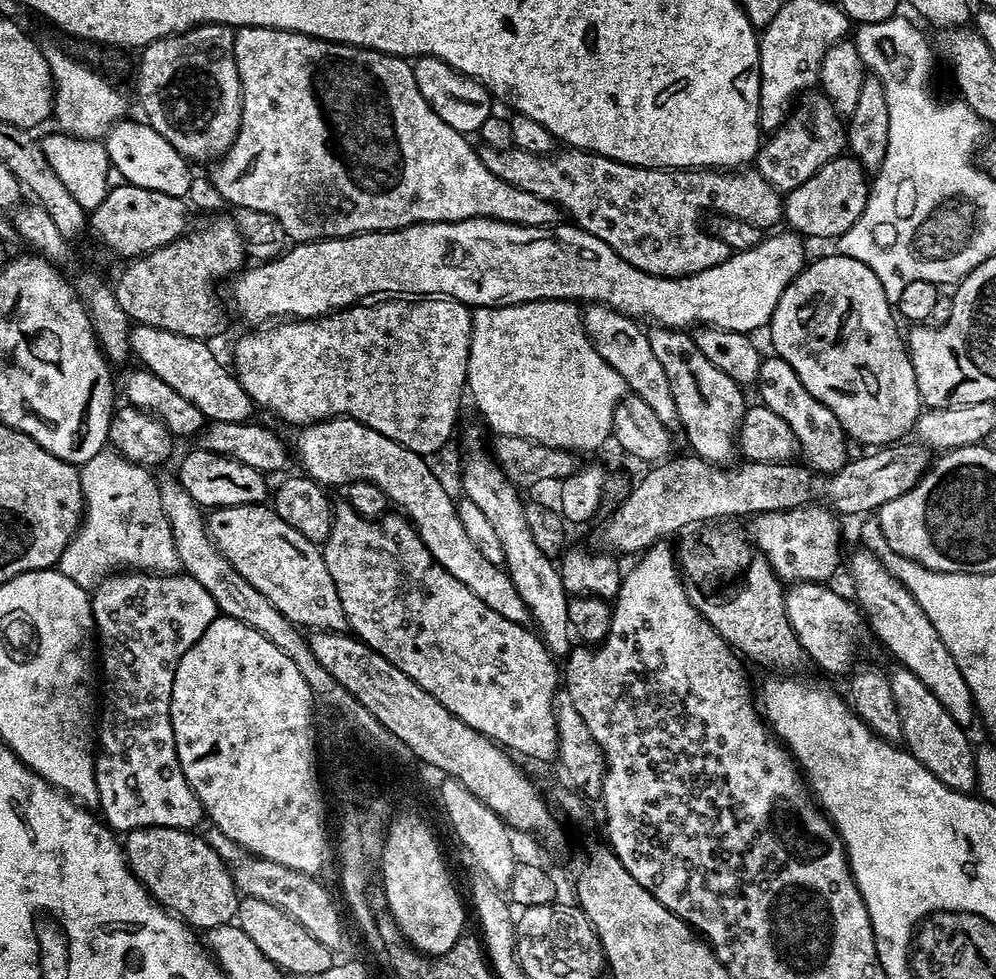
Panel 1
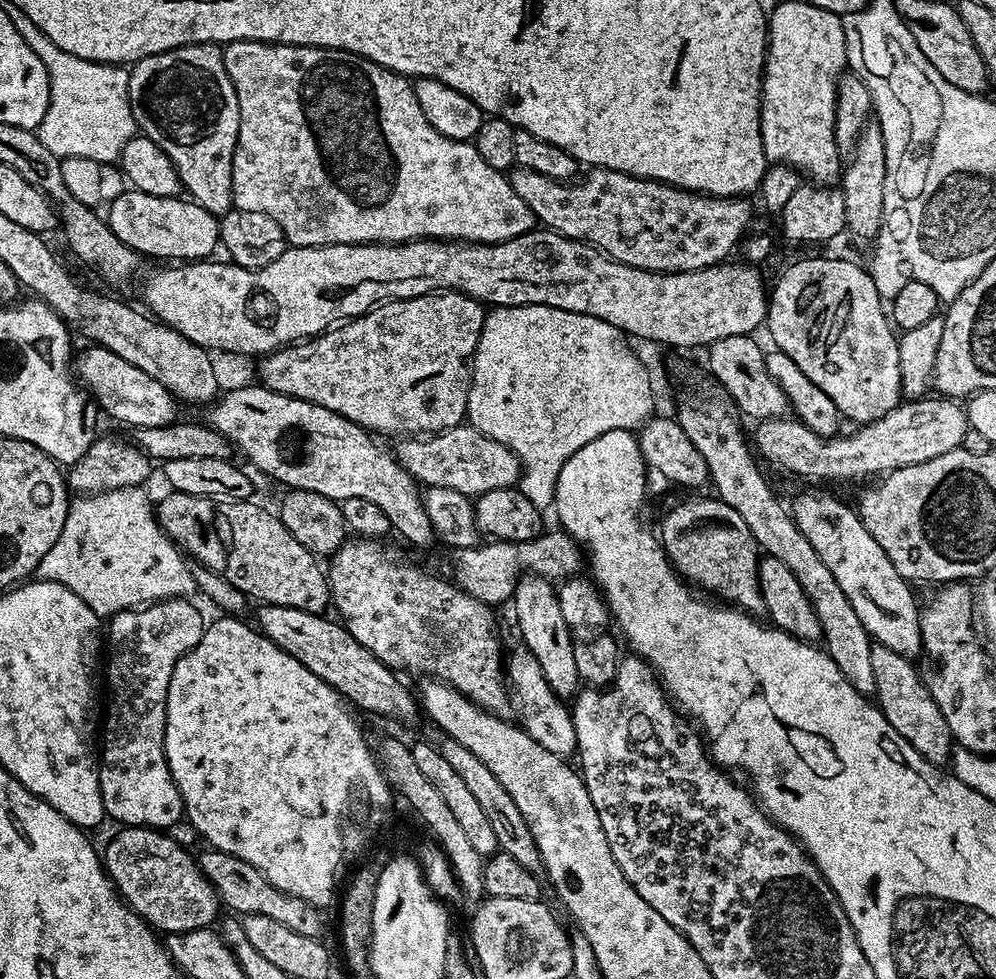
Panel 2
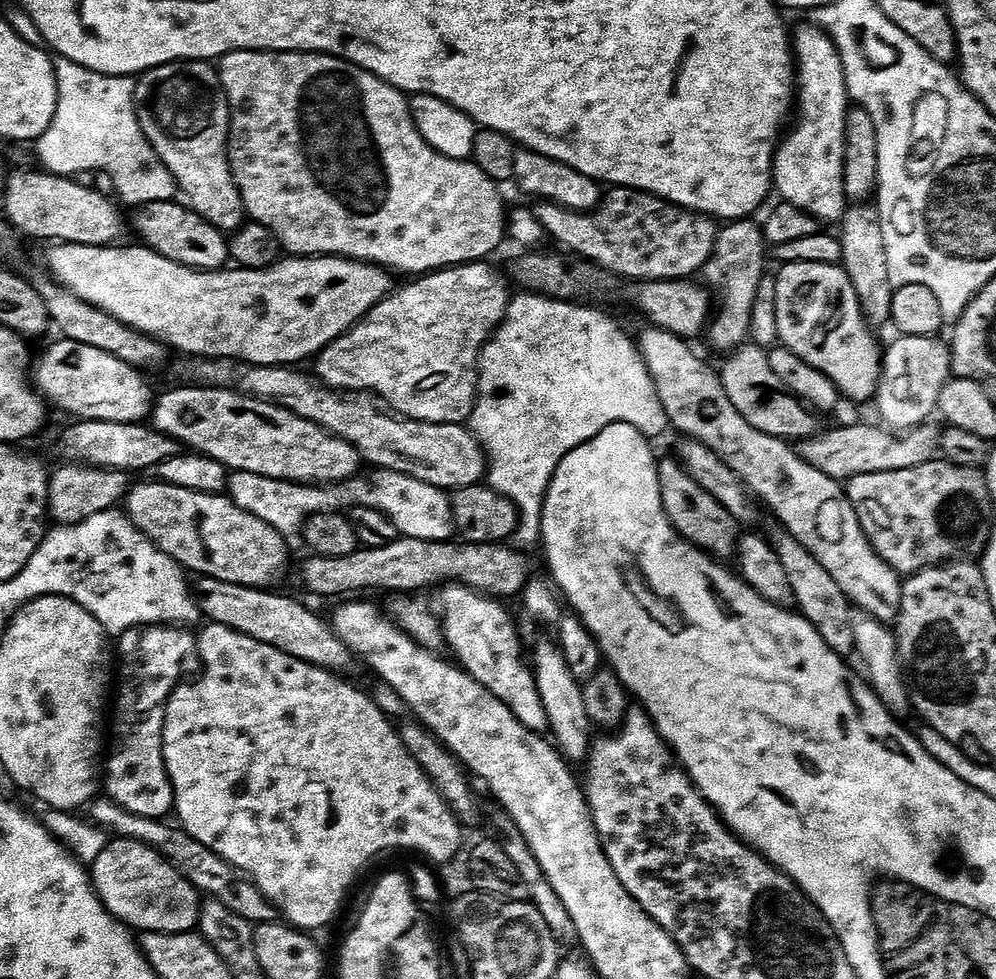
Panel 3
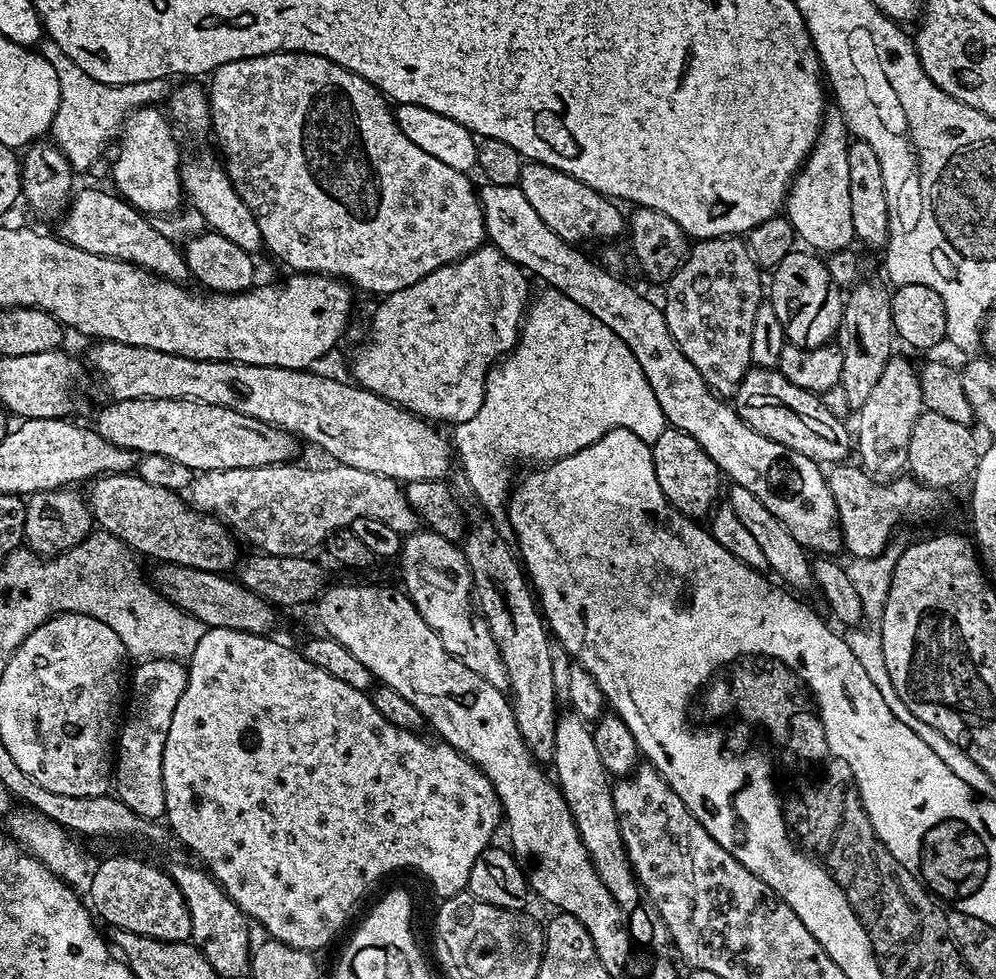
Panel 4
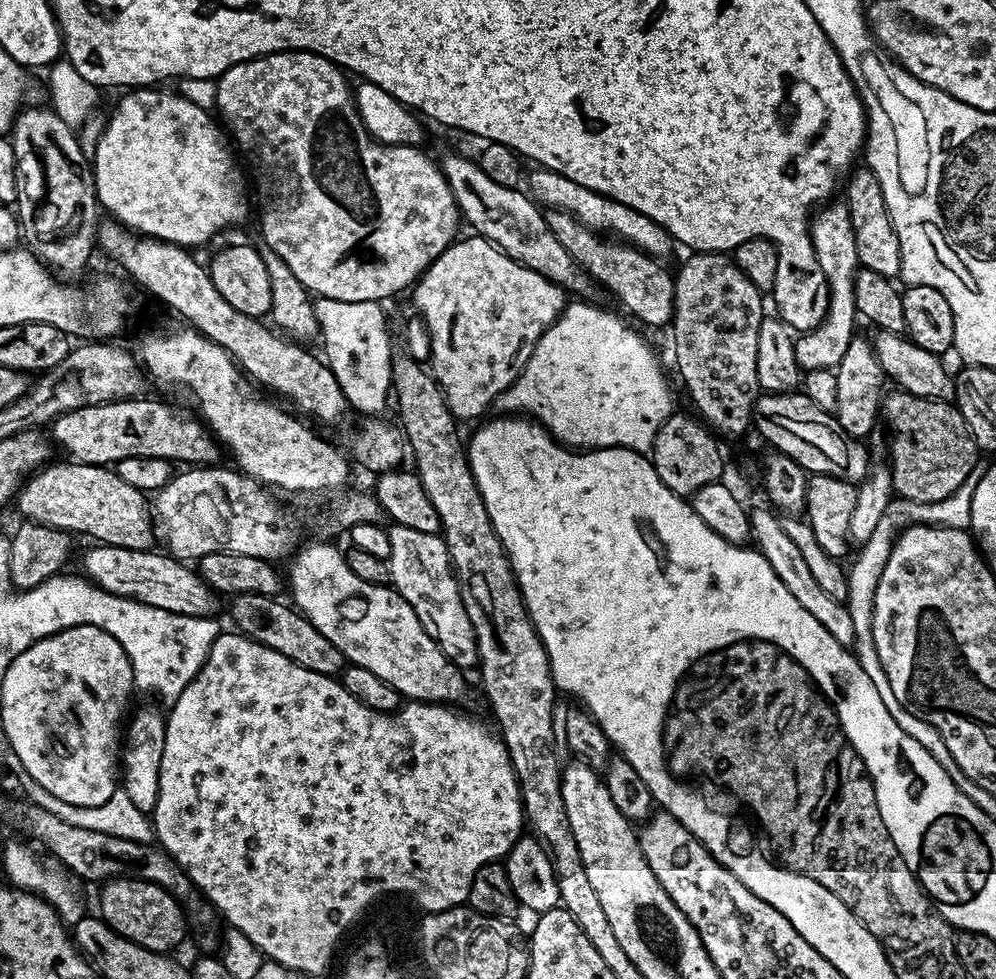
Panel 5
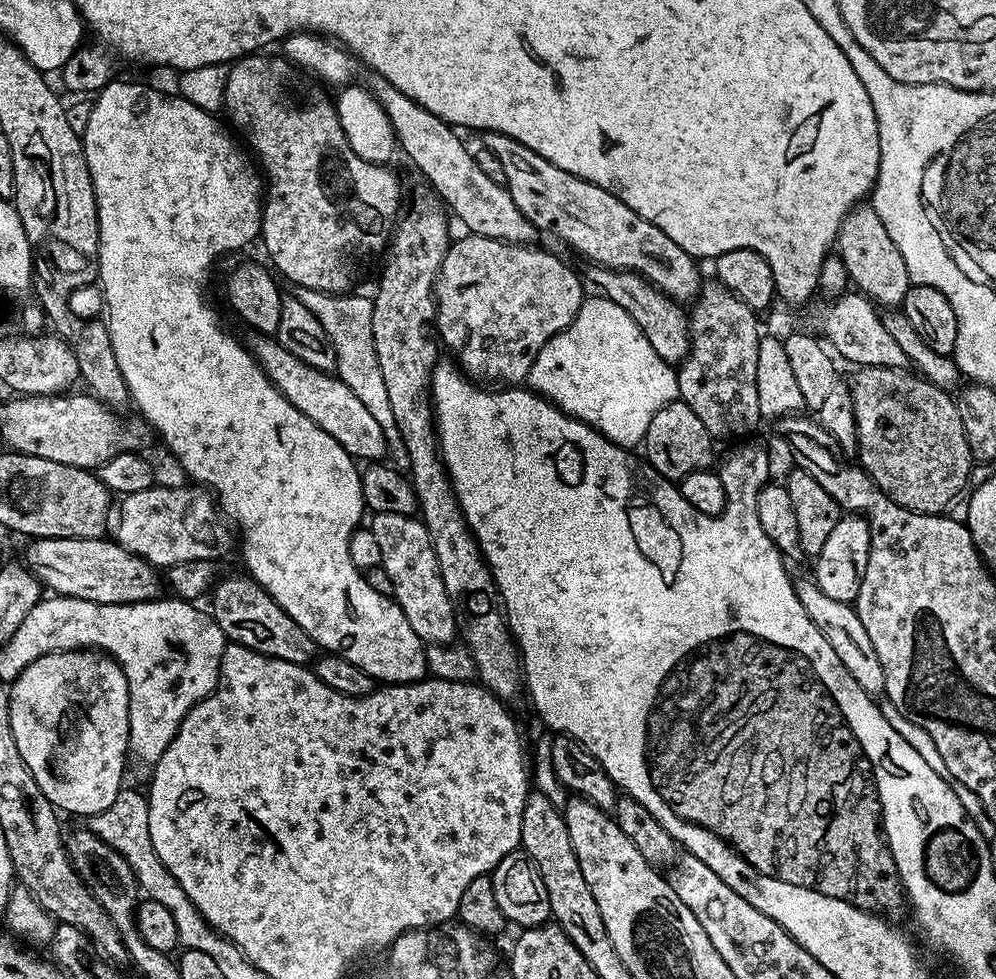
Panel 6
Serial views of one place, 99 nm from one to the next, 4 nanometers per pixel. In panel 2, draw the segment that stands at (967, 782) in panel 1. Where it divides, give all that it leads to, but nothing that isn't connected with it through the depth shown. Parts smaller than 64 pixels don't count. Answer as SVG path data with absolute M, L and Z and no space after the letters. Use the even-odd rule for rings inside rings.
M873 643L870 650L870 662L874 662L874 678L876 679L876 696L882 719L890 722L922 758L926 758L937 766L949 763L954 751L954 741L950 734L950 726L946 726L946 718L942 710L938 710L938 702L928 693L921 673L911 659L902 654L894 654L886 646Z

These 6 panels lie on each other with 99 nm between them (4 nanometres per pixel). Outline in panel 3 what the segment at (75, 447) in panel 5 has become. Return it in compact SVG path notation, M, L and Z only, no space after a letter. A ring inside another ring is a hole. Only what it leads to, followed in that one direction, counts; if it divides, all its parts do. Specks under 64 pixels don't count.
M191 382L185 383L184 388L168 388L164 393L155 397L150 413L151 427L157 428L162 434L174 438L177 445L185 449L198 452L222 462L225 468L238 472L249 472L250 474L262 474L266 478L282 478L283 480L293 480L299 484L336 484L339 480L350 480L361 471L362 457L360 451L350 442L346 442L342 437L335 436L333 432L327 432L321 424L310 422L282 406L272 404L269 400L260 400L257 396L247 395L239 390L233 390L228 386L201 386Z

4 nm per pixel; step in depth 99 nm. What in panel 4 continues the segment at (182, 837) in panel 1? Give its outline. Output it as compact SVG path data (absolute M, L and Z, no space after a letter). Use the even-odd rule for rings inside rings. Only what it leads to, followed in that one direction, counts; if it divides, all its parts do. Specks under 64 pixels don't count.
M110 856L97 863L90 890L86 893L93 913L109 927L158 941L187 943L190 939L189 908L165 869L158 869L130 856Z

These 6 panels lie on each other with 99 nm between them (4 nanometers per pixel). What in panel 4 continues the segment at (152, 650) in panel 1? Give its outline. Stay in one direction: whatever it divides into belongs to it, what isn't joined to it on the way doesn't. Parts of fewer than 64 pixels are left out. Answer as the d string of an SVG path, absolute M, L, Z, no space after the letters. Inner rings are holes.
M144 658L137 664L126 684L126 711L114 745L114 795L142 818L159 821L166 806L162 782L166 734L170 734L174 706L178 706L178 698L186 690L188 670L178 660Z

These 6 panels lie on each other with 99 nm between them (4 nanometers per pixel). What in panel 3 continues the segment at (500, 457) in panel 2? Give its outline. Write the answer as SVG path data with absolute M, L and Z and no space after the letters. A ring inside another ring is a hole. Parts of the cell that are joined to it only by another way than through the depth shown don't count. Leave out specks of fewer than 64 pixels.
M257 364L245 367L243 370L245 372L240 376L239 391L250 396L257 396L260 400L269 400L272 404L282 406L310 422L321 424L327 432L333 432L335 436L340 436L346 442L353 444L367 463L369 460L369 465L398 470L402 474L422 478L422 482L430 482L434 486L445 490L478 484L485 479L485 450L476 441L472 429L463 423L439 424L438 422L410 420L406 416L393 414L391 411L385 410L371 395L357 394L352 390L329 390L325 385L313 379L311 375L308 375L308 377L296 372L300 370L292 366Z

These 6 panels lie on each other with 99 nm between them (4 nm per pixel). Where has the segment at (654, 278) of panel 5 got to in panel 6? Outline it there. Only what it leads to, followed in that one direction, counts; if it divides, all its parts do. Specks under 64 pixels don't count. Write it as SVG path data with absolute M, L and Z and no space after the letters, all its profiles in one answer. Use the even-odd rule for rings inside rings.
M599 266L589 267L586 280L593 289L599 290L607 300L622 306L634 322L646 334L646 339L650 341L650 346L654 346L654 351L662 362L673 366L679 366L688 356L691 350L691 330L689 328L689 313L680 309L683 308L677 301L668 297L665 292L658 290L649 280L637 274L637 272L619 272L613 268L601 268Z

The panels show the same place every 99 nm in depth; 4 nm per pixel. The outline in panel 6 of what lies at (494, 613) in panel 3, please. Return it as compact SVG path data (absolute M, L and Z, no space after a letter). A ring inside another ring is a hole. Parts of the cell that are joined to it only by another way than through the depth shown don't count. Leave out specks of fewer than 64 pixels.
M375 513L370 527L378 547L382 549L382 567L394 582L396 605L406 614L406 622L414 626L414 634L425 645L452 644L458 636L458 613L452 607L452 599L446 594L442 574L438 570L438 558L423 520L416 516Z

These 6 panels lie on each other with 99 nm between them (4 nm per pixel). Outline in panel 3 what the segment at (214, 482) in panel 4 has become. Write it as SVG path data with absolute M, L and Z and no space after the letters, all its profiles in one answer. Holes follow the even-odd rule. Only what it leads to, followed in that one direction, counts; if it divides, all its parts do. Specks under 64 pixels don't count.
M373 467L371 471L369 476L357 474L336 484L299 484L293 480L233 471L228 477L226 495L242 510L254 514L254 518L262 518L262 522L268 522L274 530L285 534L299 533L305 518L315 512L344 512L349 508L370 506L386 514L399 535L423 540L453 539L456 523L452 500L445 489L398 470Z

